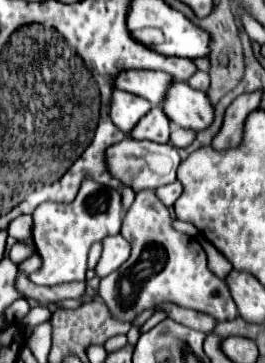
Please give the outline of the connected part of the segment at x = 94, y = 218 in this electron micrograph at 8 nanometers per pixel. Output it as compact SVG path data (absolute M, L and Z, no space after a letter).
M85 179L75 201L69 205L57 205L57 203L43 203L35 209L33 213L33 241L37 247L37 253L43 259L43 267L35 273L29 275L29 279L35 285L45 285L45 287L53 287L53 285L61 285L61 283L71 283L71 281L85 281L85 271L87 271L87 253L89 247L95 241L103 241L107 235L115 235L121 229L121 221L123 221L123 209L121 209L121 195L119 191L111 189L111 187L103 187L91 179Z

